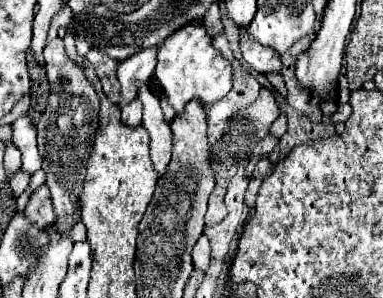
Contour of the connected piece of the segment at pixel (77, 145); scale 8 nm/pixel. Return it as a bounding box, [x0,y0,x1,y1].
[36,38,100,218]

